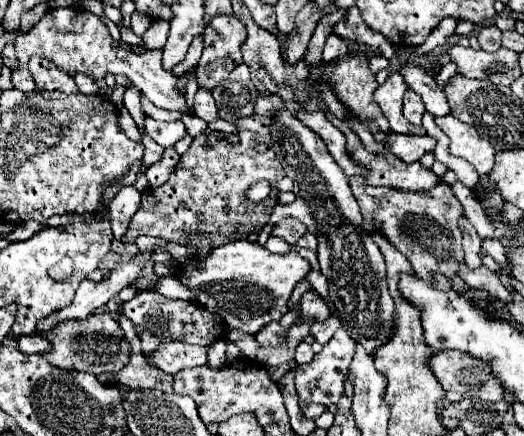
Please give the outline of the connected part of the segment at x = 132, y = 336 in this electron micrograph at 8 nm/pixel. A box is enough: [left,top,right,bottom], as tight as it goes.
[97,315,173,395]

